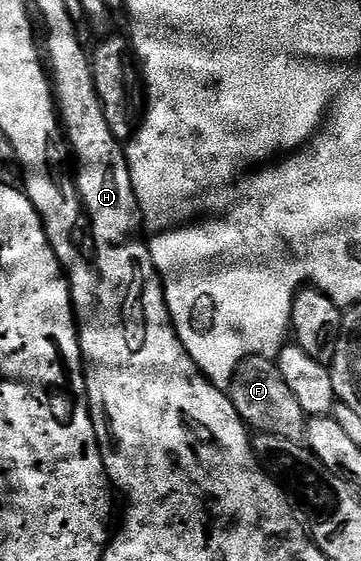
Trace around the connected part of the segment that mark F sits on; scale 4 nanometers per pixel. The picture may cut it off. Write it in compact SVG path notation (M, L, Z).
M249 357L237 369L227 392L241 418L254 430L268 430L281 437L294 439L300 438L306 432L307 414L303 407L299 407L299 399L295 399L291 387L287 387L287 379L283 379L276 360L268 357Z

